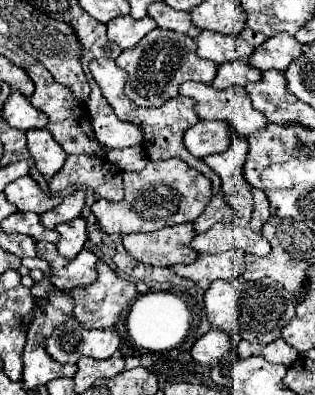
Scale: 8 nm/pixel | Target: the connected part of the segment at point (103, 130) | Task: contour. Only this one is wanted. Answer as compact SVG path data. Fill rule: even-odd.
M87 76L91 84L91 98L89 98L89 114L91 114L91 124L93 132L99 140L101 146L107 150L111 148L127 148L127 146L137 146L143 144L143 132L139 126L121 122L109 106L109 102L103 98L99 86L93 82L91 76Z

